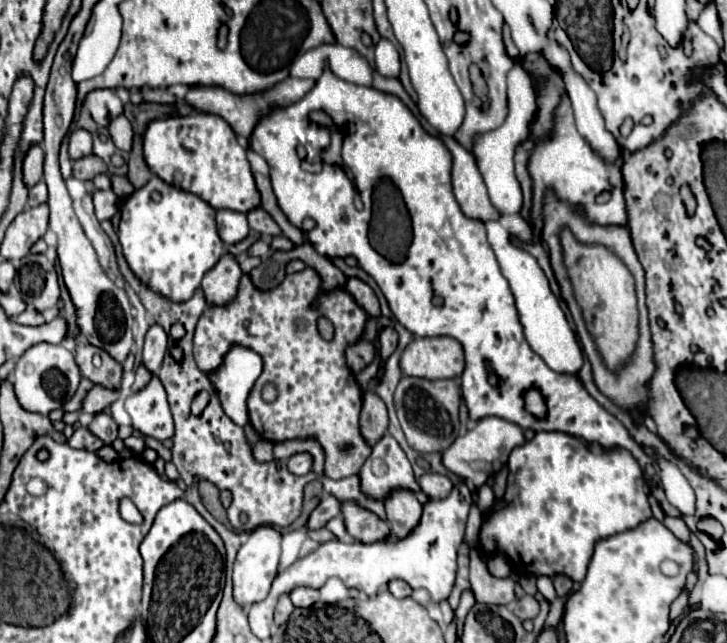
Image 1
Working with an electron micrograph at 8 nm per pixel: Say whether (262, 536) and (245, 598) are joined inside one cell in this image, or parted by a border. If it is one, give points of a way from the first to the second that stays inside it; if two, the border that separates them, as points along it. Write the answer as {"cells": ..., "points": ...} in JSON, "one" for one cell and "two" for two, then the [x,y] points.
{"cells":"one","points":[[252,567]]}

